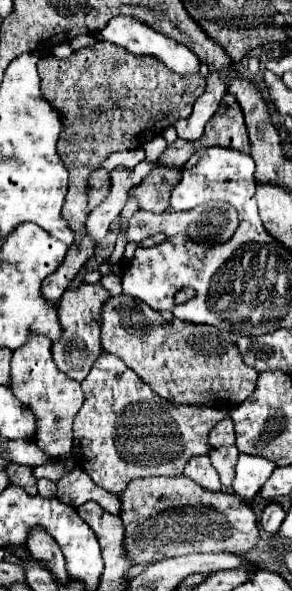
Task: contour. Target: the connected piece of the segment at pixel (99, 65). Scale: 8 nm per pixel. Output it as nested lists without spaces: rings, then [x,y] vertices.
[[[100,41],[72,57],[60,61],[56,57],[42,57],[38,61],[42,79],[42,93],[60,113],[64,113],[66,129],[58,141],[58,151],[70,173],[70,187],[62,215],[74,231],[74,245],[86,235],[88,207],[88,177],[100,169],[106,157],[114,151],[134,149],[142,141],[150,141],[178,119],[192,113],[194,101],[202,95],[204,77],[182,77],[166,69],[166,65],[150,55],[134,55],[114,43]]]

